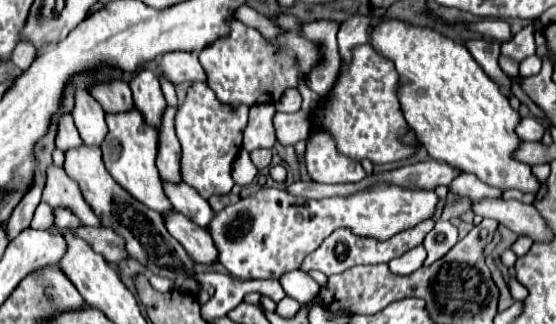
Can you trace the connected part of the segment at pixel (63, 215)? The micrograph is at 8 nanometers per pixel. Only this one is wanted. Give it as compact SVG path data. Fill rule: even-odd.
M55 209L55 225L59 227L77 227L79 219L69 209Z

